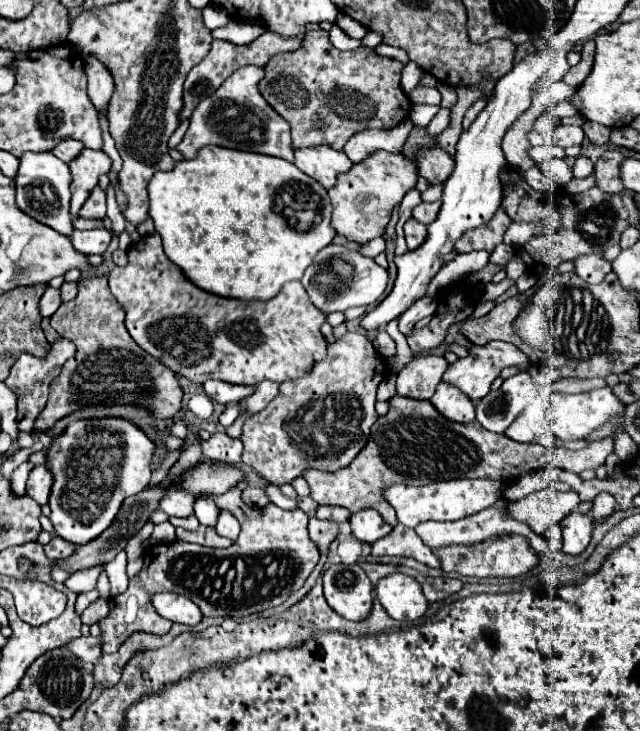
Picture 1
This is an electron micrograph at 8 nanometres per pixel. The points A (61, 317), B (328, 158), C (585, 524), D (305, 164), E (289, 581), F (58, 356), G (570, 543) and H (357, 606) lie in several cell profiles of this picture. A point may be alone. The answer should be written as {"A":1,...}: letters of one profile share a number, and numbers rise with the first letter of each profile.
{"A":1,"B":2,"C":3,"D":2,"E":4,"F":5,"G":3,"H":6}

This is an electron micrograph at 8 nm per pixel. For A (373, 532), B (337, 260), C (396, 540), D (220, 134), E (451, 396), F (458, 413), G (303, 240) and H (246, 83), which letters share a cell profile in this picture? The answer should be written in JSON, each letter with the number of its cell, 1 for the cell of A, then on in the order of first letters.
{"A":1,"B":2,"C":3,"D":4,"E":5,"F":5,"G":6,"H":4}

